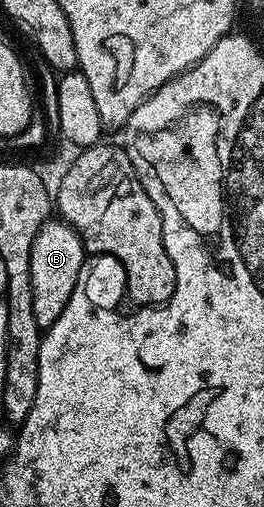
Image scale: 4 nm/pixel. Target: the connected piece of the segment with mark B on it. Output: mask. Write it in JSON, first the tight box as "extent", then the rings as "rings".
{"extent":[32,218,88,328],"rings":[[[51,218],[36,233],[36,241],[32,241],[32,314],[36,317],[36,325],[40,328],[50,327],[64,313],[64,305],[68,305],[68,297],[72,297],[72,289],[76,289],[76,281],[84,270],[88,252],[82,238],[61,218]]]}

